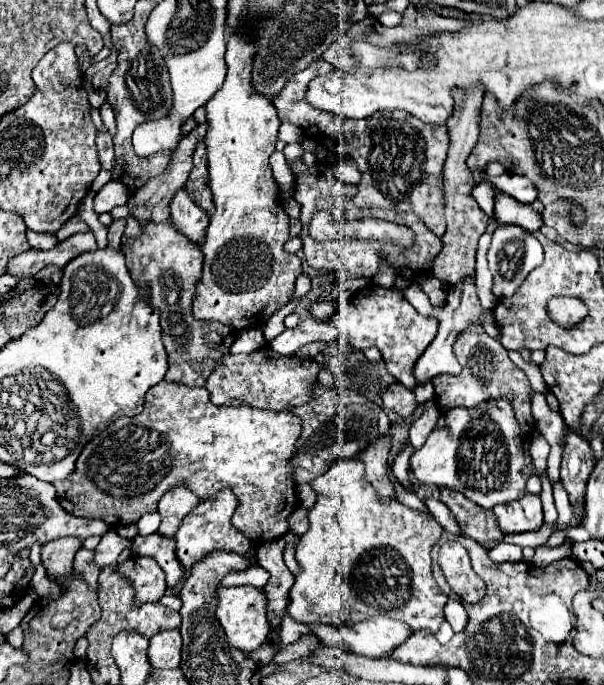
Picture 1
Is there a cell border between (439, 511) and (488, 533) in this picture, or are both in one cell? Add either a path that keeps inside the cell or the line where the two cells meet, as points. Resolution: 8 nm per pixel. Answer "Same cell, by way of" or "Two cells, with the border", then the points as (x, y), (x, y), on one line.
Two cells, with the border (439, 498), (454, 514), (455, 520), (459, 525), (459, 534)

